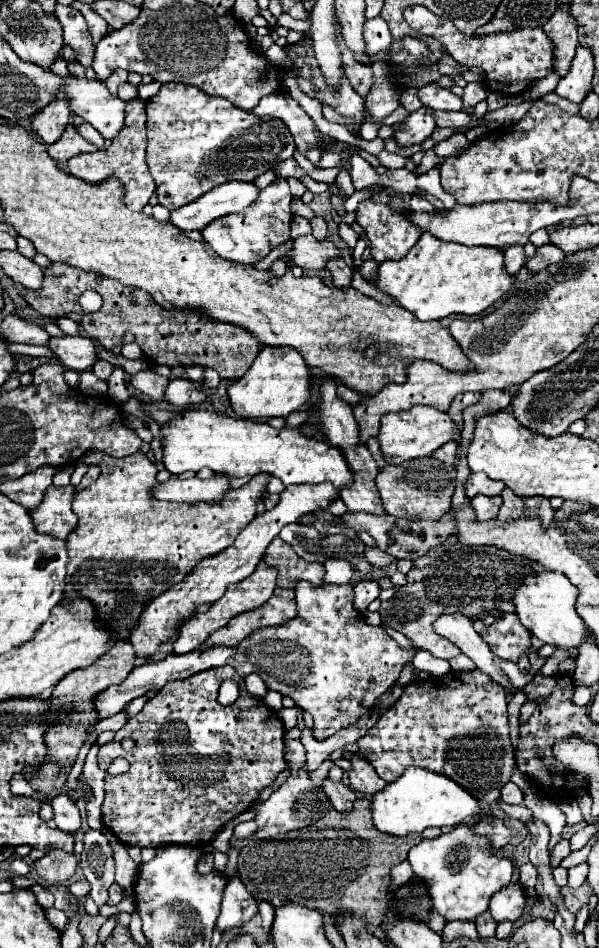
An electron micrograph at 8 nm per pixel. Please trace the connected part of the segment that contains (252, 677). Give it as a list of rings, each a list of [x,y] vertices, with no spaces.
[[[249,674],[249,676],[245,676],[245,686],[247,686],[247,692],[249,692],[251,696],[255,696],[255,698],[263,698],[265,692],[267,692],[265,682],[263,682],[257,674]]]

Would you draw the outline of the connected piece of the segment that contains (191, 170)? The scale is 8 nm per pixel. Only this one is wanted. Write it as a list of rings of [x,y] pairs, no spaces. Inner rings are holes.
[[[165,84],[159,92],[146,102],[147,116],[147,164],[151,168],[151,174],[155,176],[157,188],[157,200],[169,210],[177,210],[205,192],[209,192],[213,186],[219,186],[229,180],[255,180],[265,170],[273,168],[275,164],[283,162],[285,158],[291,158],[295,152],[295,142],[285,126],[283,120],[275,120],[271,116],[255,116],[253,112],[245,112],[231,104],[229,100],[221,96],[205,94],[201,88],[195,88],[191,84]],[[167,92],[175,92],[175,100],[167,104]]]

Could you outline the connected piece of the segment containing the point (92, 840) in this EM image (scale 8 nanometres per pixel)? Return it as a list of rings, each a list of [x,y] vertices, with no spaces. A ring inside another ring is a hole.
[[[99,830],[85,832],[85,848],[81,852],[81,868],[91,884],[91,898],[101,908],[109,900],[109,886],[115,882],[115,862],[111,860],[111,848]]]

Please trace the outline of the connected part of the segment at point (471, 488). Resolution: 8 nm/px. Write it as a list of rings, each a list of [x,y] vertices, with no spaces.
[[[471,474],[465,482],[465,492],[469,498],[477,496],[477,494],[485,494],[485,496],[497,496],[503,490],[503,482],[501,480],[491,480],[483,474]]]

